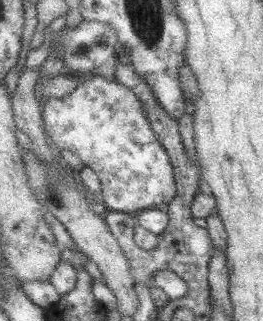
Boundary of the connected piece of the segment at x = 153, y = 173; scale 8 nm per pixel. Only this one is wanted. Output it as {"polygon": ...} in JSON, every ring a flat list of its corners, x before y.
{"polygon":[[99,75,79,77,78,88,68,97,50,98,43,102,43,117,48,138,58,150,69,149,76,153,81,162,98,176,101,183,100,200,108,210,137,215,145,209,160,206,162,202,169,204,175,199,177,186,171,155,152,128,144,100,123,83,116,79,106,80]]}

